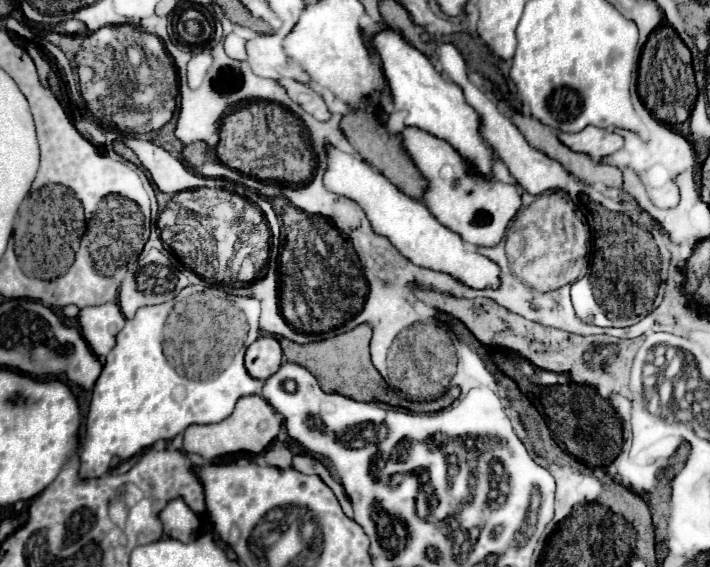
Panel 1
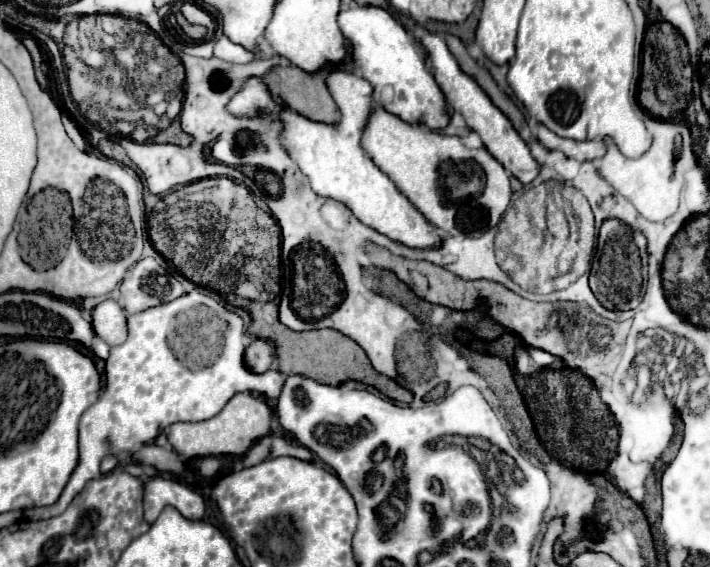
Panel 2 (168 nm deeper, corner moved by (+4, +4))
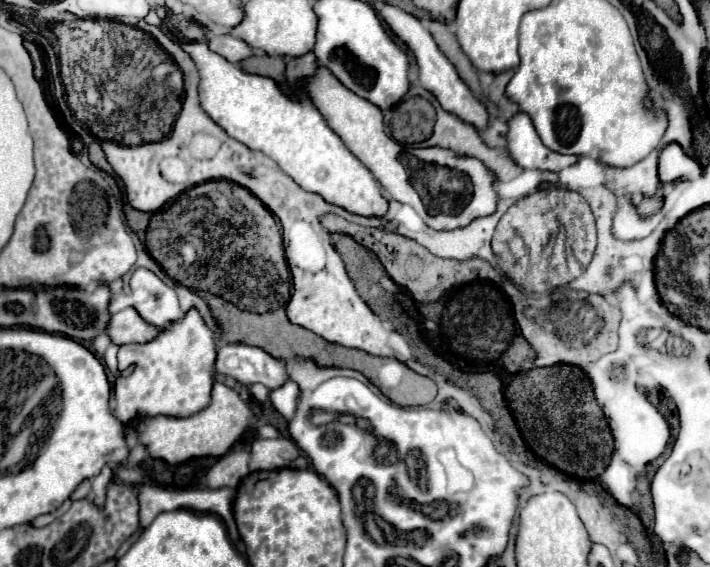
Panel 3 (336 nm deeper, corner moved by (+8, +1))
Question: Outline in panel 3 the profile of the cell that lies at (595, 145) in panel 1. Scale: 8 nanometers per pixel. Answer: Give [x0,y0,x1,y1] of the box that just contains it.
[504,113,578,171]

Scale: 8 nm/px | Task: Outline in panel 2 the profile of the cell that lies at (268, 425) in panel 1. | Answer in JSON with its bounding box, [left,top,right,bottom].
[170,392,272,458]

